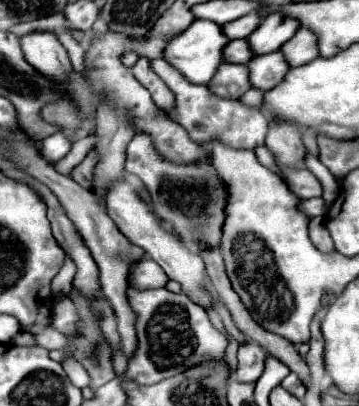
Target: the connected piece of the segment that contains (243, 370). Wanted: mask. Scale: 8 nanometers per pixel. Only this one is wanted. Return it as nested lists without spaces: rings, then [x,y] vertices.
[[[246,342],[238,348],[238,370],[236,380],[238,382],[256,382],[264,372],[264,360],[268,352],[262,350],[262,346],[254,342]]]

